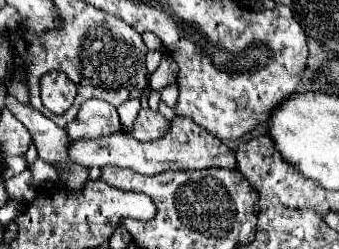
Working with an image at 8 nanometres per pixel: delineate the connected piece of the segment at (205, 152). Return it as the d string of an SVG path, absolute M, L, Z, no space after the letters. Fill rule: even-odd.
M174 117L170 131L164 137L150 143L136 141L128 133L114 133L90 141L86 139L74 141L70 145L70 157L86 167L116 165L116 167L128 167L142 175L156 175L168 169L186 171L186 169L208 169L208 167L224 167L224 169L236 167L234 151L218 137L212 137L212 133L208 133L206 129L200 129L194 121L188 121L188 117Z

